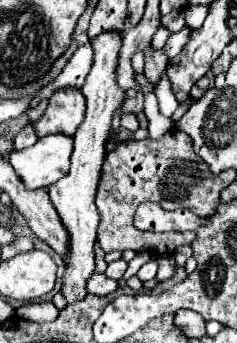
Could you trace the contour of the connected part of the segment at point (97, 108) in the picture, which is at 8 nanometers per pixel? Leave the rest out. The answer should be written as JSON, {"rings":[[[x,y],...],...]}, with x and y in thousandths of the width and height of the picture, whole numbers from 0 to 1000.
{"rings":[[[435,96],[409,114],[384,120],[392,131],[392,195],[342,254],[359,289],[367,289],[367,324],[359,324],[359,353],[333,364],[333,382],[316,382],[316,429],[300,452],[300,493],[291,504],[224,534],[207,545],[207,574],[232,609],[249,615],[249,638],[266,638],[266,656],[283,662],[283,679],[300,685],[300,720],[283,720],[274,743],[274,802],[266,802],[266,866],[283,883],[325,883],[367,860],[367,819],[401,790],[401,738],[392,738],[392,708],[409,685],[409,656],[418,656],[418,615],[401,603],[401,563],[418,539],[418,510],[426,510],[426,481],[443,464],[443,411],[468,382],[468,347],[477,329],[511,312],[527,271],[502,265],[502,248],[485,236],[485,201],[494,201],[494,160],[502,160],[502,131],[511,108],[494,96]]]}

